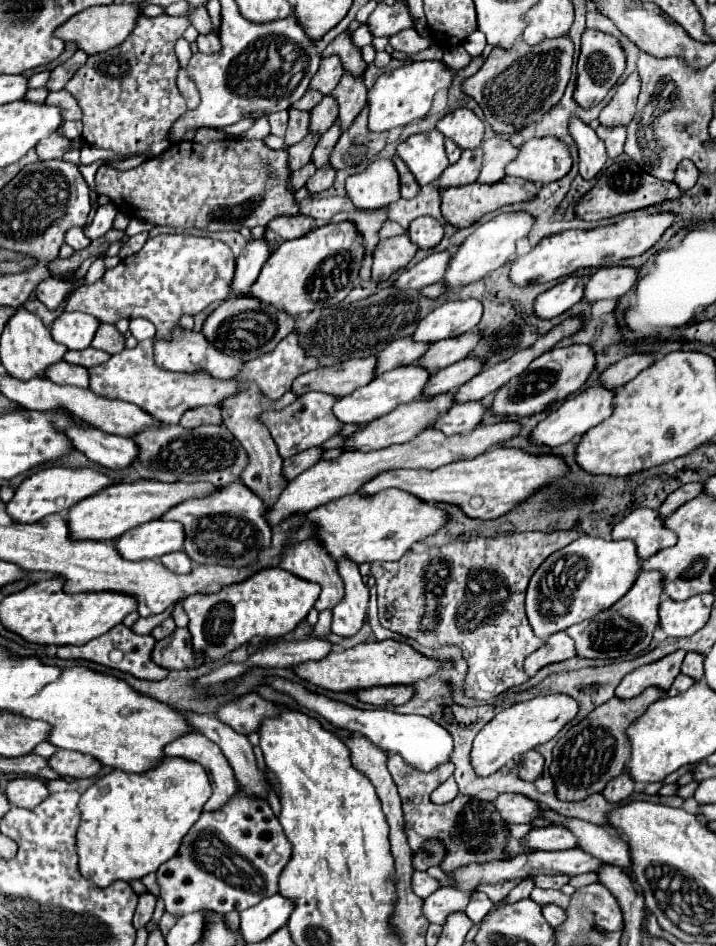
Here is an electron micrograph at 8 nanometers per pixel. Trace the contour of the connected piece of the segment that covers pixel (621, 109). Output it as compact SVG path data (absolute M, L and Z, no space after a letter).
M635 72L633 76L623 80L621 86L617 86L615 96L599 114L599 122L603 126L609 126L609 128L629 126L629 122L633 120L635 110L637 110L635 108L637 106L637 94L639 94L639 76Z

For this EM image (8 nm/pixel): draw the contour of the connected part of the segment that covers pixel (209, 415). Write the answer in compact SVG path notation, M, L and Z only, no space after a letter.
M219 406L191 408L183 414L179 424L185 428L195 428L195 426L203 426L203 424L221 424L221 408Z

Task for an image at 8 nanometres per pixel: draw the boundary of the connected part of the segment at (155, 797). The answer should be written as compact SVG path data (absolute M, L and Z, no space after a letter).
M165 758L163 764L145 774L131 774L123 770L111 770L107 776L99 778L89 786L79 800L81 822L77 828L77 856L79 856L79 874L91 880L99 888L107 888L115 880L131 882L141 880L143 876L157 872L163 862L175 856L179 850L181 838L191 830L191 826L201 816L203 804L211 796L211 784L207 772L199 764L187 760Z

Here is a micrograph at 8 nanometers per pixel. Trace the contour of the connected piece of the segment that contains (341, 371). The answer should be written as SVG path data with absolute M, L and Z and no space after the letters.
M375 356L371 358L351 358L331 368L317 368L307 374L301 374L293 382L295 396L303 396L307 392L325 392L331 396L347 396L355 388L361 388L371 382L375 368Z

